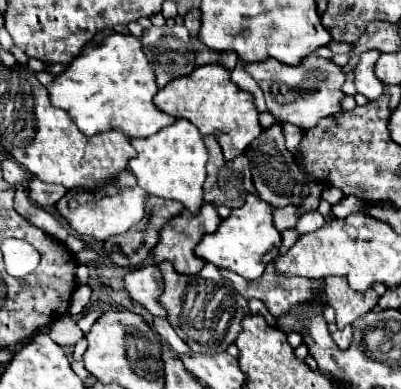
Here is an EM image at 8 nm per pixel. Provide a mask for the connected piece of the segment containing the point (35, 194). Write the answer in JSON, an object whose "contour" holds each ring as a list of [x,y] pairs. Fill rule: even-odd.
{"contour":[[[32,177],[28,183],[28,191],[30,191],[32,201],[36,201],[40,207],[50,207],[58,199],[62,199],[62,195],[68,189],[64,189],[64,185],[50,185],[50,183],[44,183],[44,181]]]}

